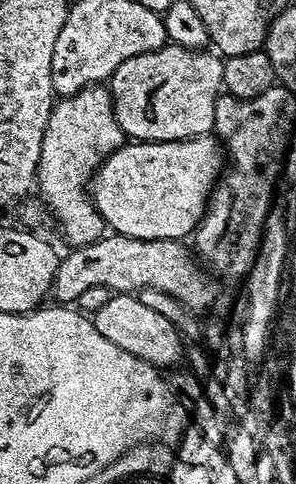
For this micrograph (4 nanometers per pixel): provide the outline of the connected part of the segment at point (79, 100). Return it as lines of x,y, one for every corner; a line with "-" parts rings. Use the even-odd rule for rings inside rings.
105,84
85,85
70,97
55,100
54,110
48,115
48,127
44,131
44,143
40,147
40,163
38,164
38,180
36,193
45,211
51,218
58,220
58,229
67,241
67,246
77,247
91,245
107,232
108,226
94,206
88,186
93,182
94,174
107,157
111,157
124,143
124,134
120,123
116,123
114,104
110,98
110,90

